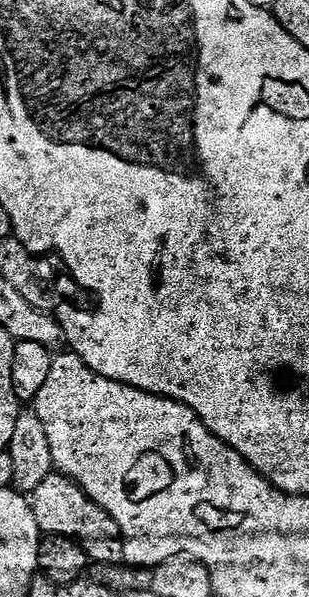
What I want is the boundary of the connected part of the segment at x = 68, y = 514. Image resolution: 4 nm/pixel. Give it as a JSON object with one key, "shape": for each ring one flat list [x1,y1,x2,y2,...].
{"shape":[[53,474,44,478,44,482,32,494,32,507,39,533,71,536,82,545,94,564,121,564,125,561,120,526,101,506,90,499,90,495,80,485,69,480,67,476]]}

